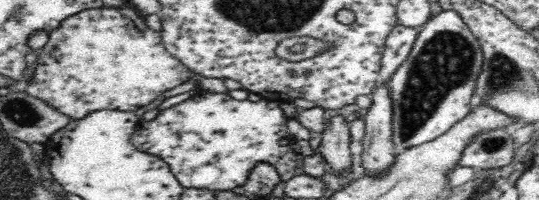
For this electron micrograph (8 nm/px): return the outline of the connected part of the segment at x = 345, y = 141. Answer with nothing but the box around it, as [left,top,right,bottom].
[318,115,351,172]

